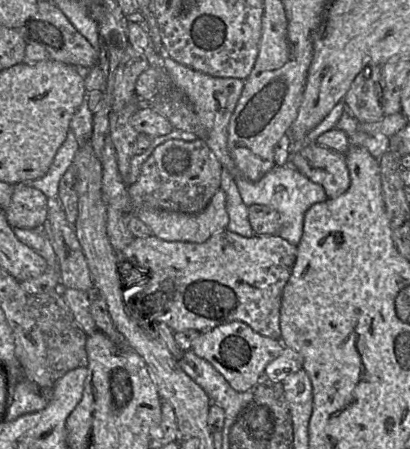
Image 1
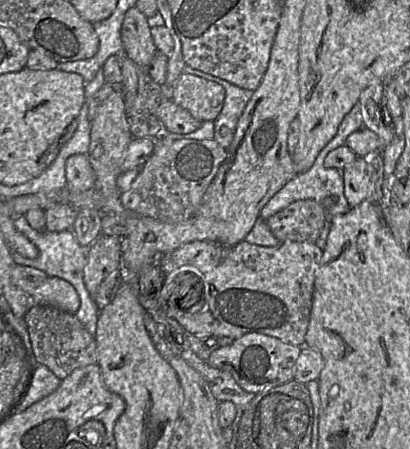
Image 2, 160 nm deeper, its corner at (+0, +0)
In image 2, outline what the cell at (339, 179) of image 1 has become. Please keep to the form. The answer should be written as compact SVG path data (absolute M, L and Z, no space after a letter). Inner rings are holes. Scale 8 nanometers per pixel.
M358 156L342 170L342 175L344 195L351 207L356 207L365 200L380 204L383 183L387 177L375 165Z

